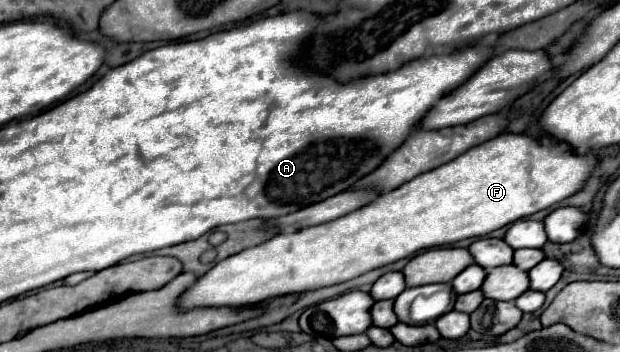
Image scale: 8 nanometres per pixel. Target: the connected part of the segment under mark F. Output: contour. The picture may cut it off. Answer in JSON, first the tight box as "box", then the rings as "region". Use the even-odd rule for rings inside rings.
{"box":[179,133,599,309],"region":[[[501,133],[499,137],[477,145],[475,149],[469,149],[457,159],[445,163],[443,167],[427,171],[403,183],[395,191],[381,193],[371,205],[365,205],[355,213],[295,233],[275,235],[263,245],[251,247],[243,253],[219,261],[211,271],[199,277],[197,283],[187,289],[187,293],[183,293],[183,301],[179,301],[179,305],[183,305],[183,309],[191,309],[191,305],[255,305],[271,297],[301,293],[349,281],[371,269],[395,263],[403,257],[411,257],[429,247],[457,243],[467,237],[483,237],[467,233],[491,233],[517,219],[529,217],[537,211],[549,209],[565,201],[567,197],[579,193],[585,187],[597,163],[599,159],[595,155],[579,155],[575,151],[569,151],[569,145],[561,141],[539,141],[523,133]]]}

